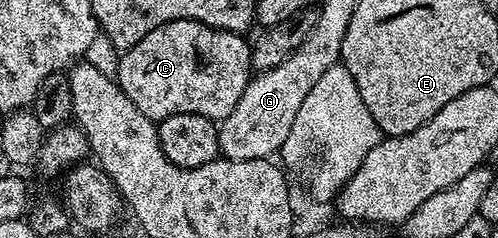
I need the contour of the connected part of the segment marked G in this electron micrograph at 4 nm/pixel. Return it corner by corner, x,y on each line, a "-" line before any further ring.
304,37
302,45
284,62
272,70
256,73
247,83
241,100
237,100
237,108
218,123
218,153
229,160
270,159
285,144
285,136
289,136
289,128
293,128
293,120
297,120
297,112
301,112
301,104
305,96
309,96
313,84
339,61
335,46
323,50
323,46
315,46
315,42

